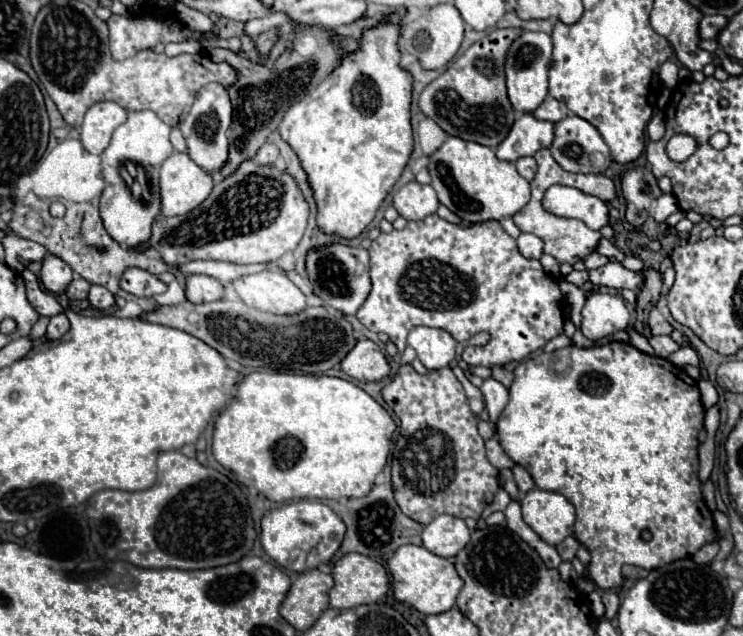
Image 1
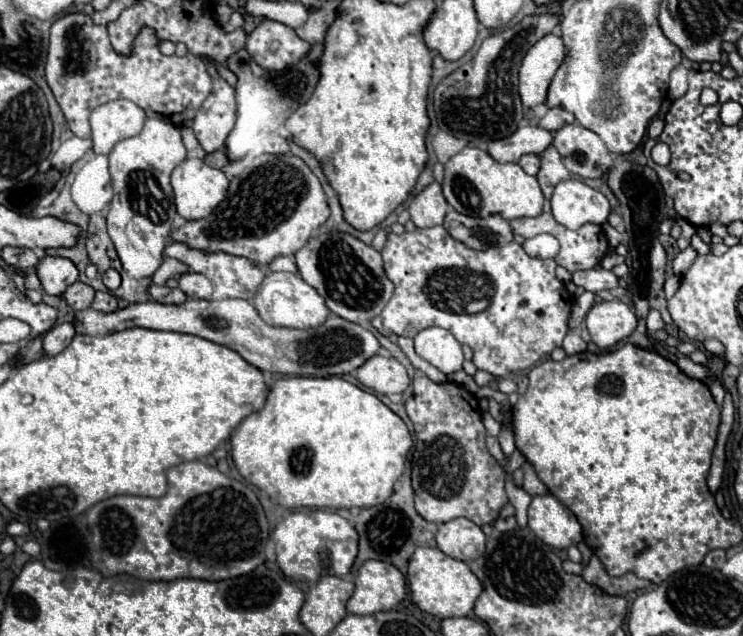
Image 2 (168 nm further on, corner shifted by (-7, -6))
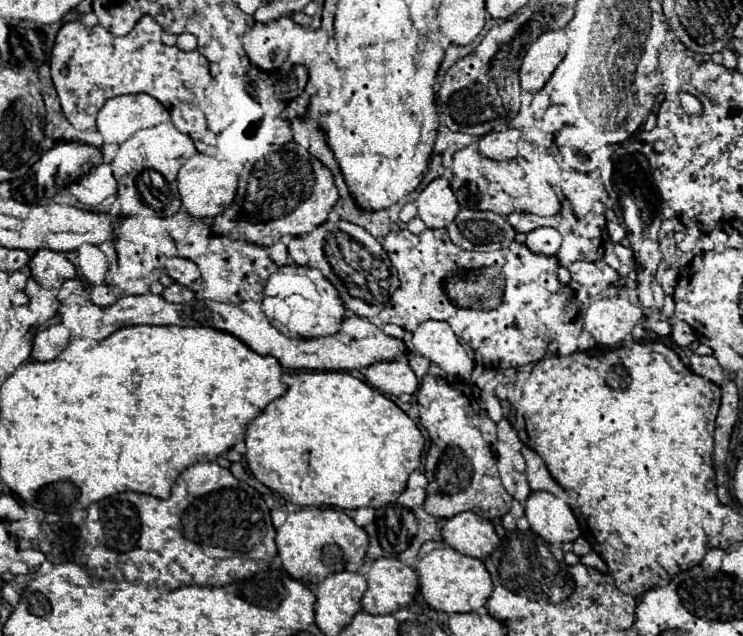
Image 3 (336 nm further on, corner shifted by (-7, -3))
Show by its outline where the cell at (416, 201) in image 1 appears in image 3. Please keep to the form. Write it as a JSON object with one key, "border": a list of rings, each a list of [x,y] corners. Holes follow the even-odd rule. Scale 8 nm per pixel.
{"border":[[[445,176],[429,182],[415,198],[417,216],[427,228],[445,228],[457,214],[457,200]]]}

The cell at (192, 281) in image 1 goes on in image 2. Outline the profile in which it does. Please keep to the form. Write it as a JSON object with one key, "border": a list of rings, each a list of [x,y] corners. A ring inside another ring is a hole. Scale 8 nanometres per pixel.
{"border":[[[185,273],[179,277],[179,287],[189,299],[209,301],[213,295],[213,283],[199,273]]]}

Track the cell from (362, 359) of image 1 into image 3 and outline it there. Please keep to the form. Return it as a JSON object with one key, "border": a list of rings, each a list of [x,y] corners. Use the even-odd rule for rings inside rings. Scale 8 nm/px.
{"border":[[[375,360],[365,368],[365,380],[393,396],[411,394],[417,388],[417,378],[407,366],[407,360]]]}

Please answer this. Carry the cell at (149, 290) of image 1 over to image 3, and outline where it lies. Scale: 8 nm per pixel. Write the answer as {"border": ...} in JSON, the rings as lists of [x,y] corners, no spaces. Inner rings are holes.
{"border":[[[169,284],[169,286],[163,288],[161,296],[163,296],[167,302],[181,302],[181,290],[183,290],[183,286],[179,286],[179,284]]]}

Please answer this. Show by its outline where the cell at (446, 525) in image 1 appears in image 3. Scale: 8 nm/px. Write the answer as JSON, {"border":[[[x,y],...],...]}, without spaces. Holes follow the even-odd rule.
{"border":[[[461,512],[449,518],[439,534],[447,546],[473,558],[483,558],[497,542],[491,524],[473,512]]]}

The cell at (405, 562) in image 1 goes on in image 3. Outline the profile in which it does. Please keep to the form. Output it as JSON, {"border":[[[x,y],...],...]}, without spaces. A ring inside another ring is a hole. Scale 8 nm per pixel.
{"border":[[[427,540],[417,554],[417,578],[423,600],[439,612],[475,612],[493,592],[493,584],[485,566],[467,554],[459,554],[443,540]]]}

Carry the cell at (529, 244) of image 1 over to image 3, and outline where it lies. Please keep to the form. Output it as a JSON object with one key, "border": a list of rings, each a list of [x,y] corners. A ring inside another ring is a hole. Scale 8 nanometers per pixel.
{"border":[[[535,228],[533,232],[527,234],[525,244],[535,254],[555,256],[559,252],[559,248],[561,248],[561,234],[555,228]]]}

